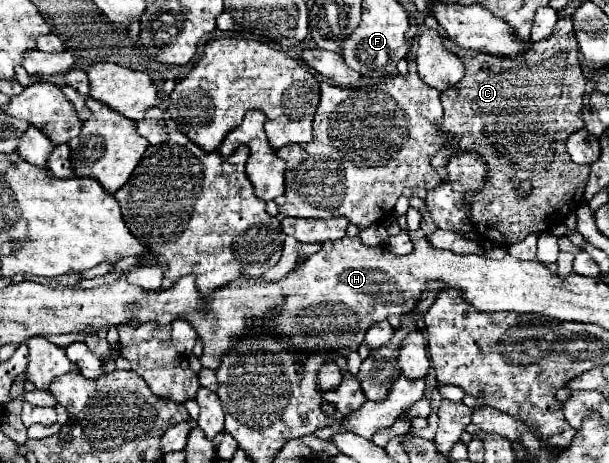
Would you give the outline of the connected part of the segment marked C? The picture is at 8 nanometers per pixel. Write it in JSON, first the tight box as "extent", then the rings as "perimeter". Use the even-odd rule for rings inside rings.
{"extent":[431,17,589,247],"perimeter":[[[571,17],[559,19],[553,35],[547,41],[531,43],[531,47],[523,51],[523,55],[515,57],[483,55],[471,49],[461,49],[453,41],[445,39],[445,47],[453,49],[463,61],[465,77],[441,93],[445,113],[437,123],[437,129],[449,137],[449,145],[445,145],[443,151],[437,151],[437,155],[433,155],[431,165],[441,175],[441,179],[445,179],[445,163],[451,157],[451,149],[467,149],[483,155],[489,169],[489,181],[481,191],[467,197],[473,201],[471,219],[475,231],[497,247],[509,247],[513,243],[519,243],[531,233],[551,231],[583,203],[583,193],[589,179],[589,165],[573,163],[565,147],[567,137],[583,127],[581,101],[585,91],[585,75],[579,65],[577,39],[573,39],[571,25]],[[523,181],[533,183],[533,193],[527,199],[515,195],[517,185]]]}

